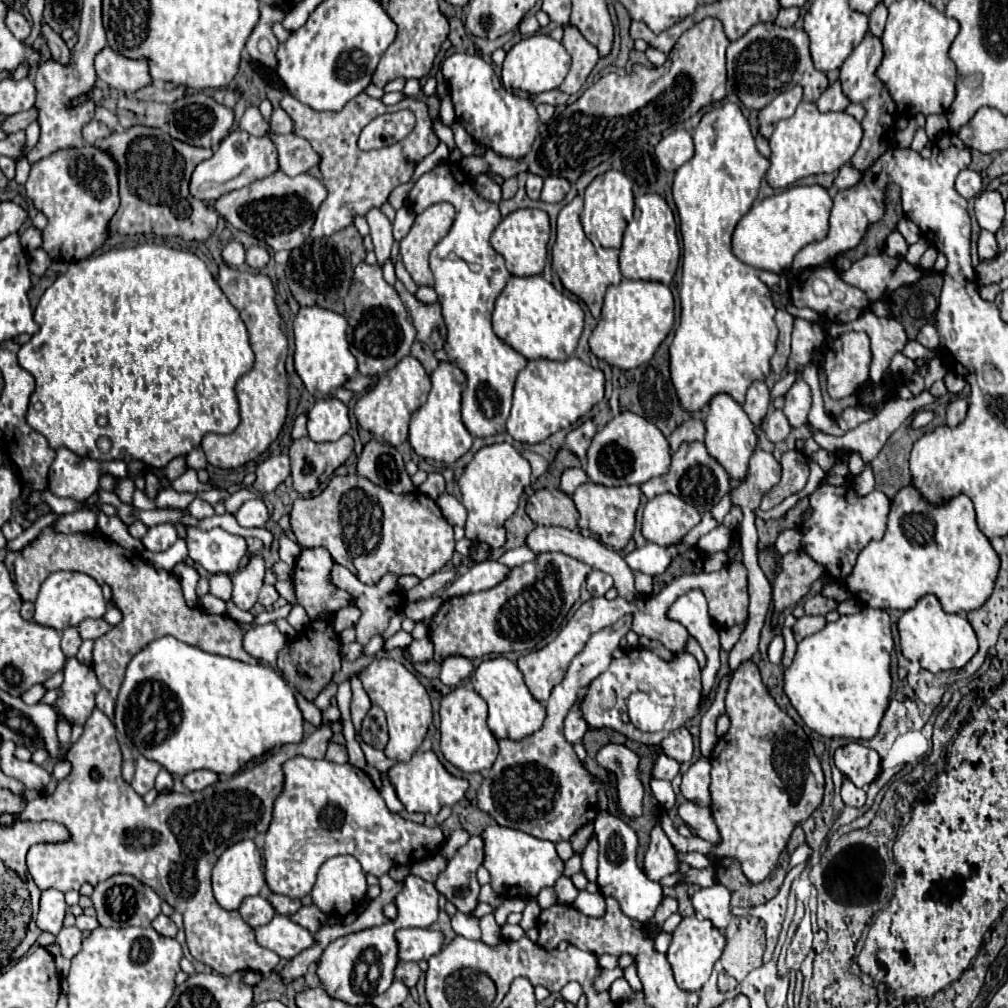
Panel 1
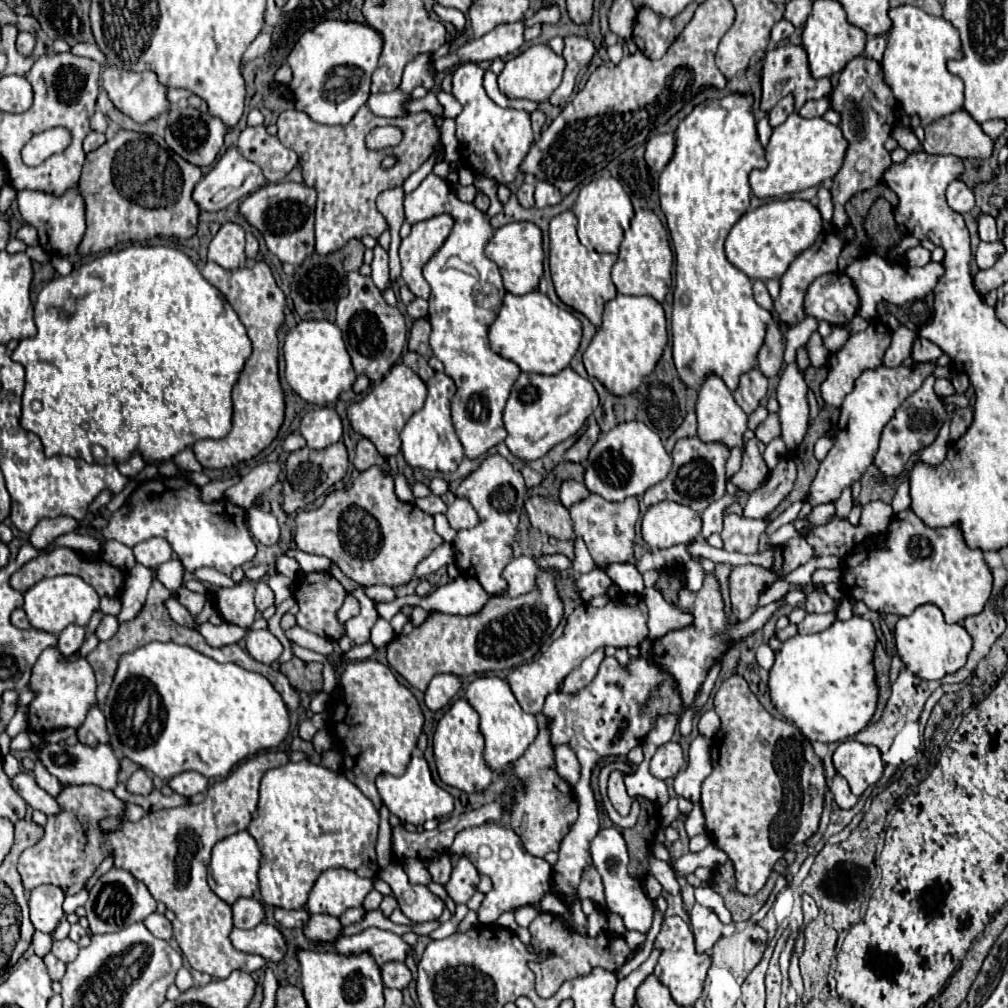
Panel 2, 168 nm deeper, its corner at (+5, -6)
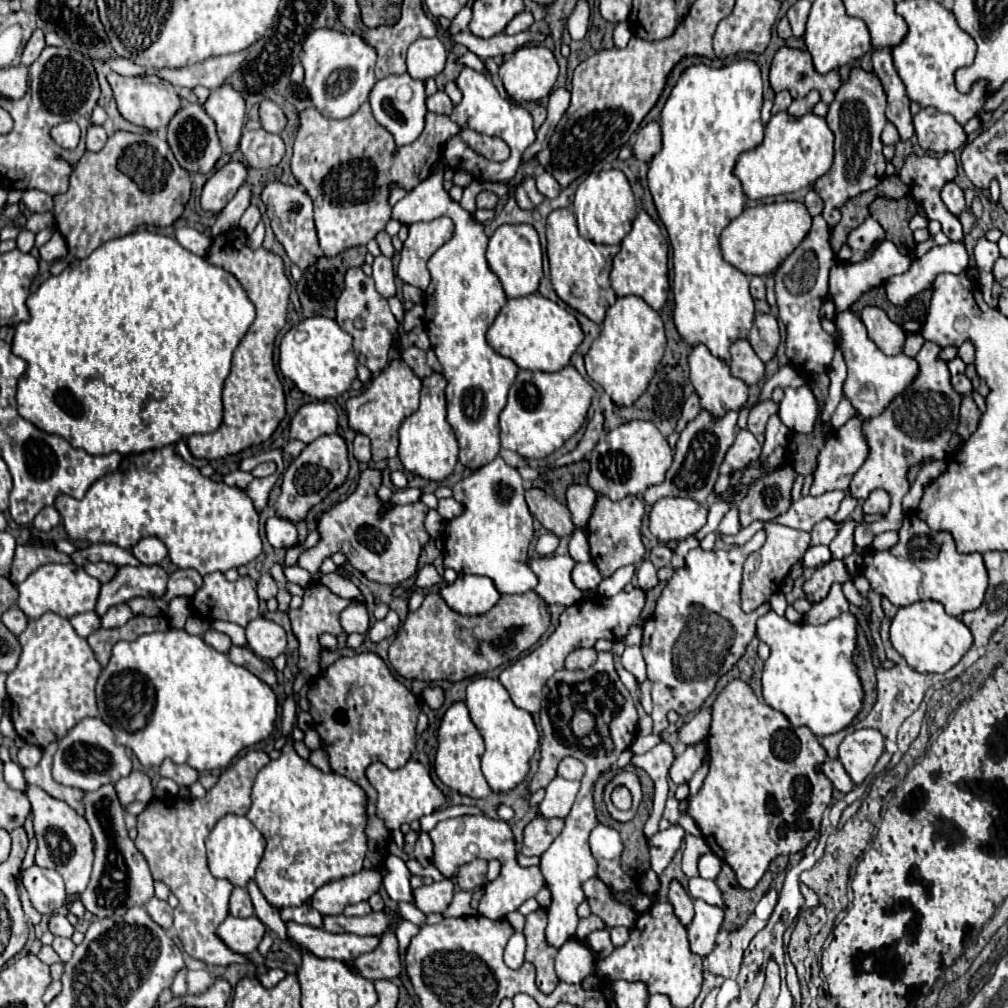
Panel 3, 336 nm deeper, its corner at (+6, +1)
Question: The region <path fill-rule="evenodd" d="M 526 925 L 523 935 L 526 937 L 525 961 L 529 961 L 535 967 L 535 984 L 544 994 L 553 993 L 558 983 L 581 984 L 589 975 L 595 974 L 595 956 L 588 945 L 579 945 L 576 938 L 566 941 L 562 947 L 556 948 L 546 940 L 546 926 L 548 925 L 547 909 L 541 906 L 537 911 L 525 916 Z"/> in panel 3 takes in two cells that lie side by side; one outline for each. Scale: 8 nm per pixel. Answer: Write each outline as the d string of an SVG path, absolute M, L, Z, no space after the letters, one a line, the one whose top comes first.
M541 906L537 911L525 916L526 925L523 935L526 937L525 961L535 967L535 984L544 994L553 993L560 979L556 976L555 960L559 948L546 940L546 926L548 925L547 909Z
M576 938L559 947L555 960L556 976L560 982L581 984L589 975L595 974L595 956L588 945L579 945Z

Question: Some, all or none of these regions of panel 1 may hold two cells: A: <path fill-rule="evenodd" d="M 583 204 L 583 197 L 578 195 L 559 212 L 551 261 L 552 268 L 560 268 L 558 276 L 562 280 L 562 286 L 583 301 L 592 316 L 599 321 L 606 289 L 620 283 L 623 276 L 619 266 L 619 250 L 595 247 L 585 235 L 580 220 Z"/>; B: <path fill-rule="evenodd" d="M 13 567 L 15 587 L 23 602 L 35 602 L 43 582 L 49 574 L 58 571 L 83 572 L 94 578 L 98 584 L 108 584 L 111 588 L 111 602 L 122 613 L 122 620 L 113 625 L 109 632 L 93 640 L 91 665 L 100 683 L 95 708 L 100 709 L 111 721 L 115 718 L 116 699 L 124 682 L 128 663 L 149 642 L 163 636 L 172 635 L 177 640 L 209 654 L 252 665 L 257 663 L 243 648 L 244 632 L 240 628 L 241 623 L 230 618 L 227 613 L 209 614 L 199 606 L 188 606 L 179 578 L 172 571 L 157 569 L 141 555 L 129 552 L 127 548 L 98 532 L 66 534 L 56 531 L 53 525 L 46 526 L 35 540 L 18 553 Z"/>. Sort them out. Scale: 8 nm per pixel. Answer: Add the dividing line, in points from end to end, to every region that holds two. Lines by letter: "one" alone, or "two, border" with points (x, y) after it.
A: one
B: one

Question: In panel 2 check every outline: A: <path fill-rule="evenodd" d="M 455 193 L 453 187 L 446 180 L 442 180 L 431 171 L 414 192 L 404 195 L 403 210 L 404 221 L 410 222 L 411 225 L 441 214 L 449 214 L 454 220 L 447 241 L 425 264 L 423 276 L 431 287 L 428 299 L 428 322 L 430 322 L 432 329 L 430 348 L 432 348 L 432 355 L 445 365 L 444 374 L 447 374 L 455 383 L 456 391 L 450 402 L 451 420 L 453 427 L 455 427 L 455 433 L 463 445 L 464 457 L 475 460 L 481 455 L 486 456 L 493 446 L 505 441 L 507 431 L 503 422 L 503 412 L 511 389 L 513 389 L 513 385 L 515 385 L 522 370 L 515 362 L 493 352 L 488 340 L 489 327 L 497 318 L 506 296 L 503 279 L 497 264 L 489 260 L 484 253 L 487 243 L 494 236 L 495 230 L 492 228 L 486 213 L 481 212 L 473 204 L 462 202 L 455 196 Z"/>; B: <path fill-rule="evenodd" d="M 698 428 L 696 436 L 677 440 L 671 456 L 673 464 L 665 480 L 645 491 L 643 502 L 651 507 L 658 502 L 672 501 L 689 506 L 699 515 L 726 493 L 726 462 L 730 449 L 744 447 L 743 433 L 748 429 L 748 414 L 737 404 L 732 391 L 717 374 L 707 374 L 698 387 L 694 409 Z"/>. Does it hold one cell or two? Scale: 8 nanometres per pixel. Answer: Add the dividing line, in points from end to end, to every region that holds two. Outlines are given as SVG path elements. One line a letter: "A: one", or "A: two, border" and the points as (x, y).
A: one
B: two, border (696, 436), (705, 442), (721, 441), (730, 448)

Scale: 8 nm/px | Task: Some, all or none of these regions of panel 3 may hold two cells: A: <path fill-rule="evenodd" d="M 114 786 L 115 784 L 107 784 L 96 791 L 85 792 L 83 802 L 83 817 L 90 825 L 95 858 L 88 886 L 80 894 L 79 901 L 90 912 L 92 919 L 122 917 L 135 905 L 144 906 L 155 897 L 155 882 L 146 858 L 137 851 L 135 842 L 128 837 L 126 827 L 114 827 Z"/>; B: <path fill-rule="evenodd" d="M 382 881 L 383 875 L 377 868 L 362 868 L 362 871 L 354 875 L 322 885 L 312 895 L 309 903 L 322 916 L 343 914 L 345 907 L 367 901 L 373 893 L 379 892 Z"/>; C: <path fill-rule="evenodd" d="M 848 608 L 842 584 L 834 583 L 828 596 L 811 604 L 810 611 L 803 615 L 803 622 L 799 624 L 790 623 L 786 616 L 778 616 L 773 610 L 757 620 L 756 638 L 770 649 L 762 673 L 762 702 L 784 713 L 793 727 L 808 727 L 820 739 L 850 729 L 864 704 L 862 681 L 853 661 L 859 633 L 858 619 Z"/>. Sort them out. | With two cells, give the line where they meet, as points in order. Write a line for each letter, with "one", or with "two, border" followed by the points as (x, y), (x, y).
A: one
B: one
C: two, border (848, 611), (841, 612), (834, 618), (830, 618), (821, 624), (803, 622)

